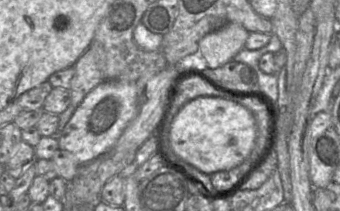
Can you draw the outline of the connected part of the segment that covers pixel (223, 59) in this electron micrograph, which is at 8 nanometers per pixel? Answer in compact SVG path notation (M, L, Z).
M229 23L208 33L199 44L203 64L214 69L234 60L245 48L249 36L250 32L238 23Z

